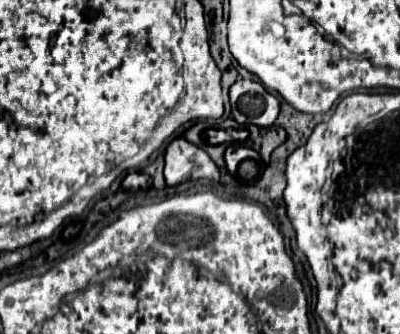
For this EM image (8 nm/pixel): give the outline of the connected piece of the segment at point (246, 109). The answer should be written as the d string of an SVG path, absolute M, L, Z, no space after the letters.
M240 79L230 87L232 119L242 125L268 127L276 121L280 101L266 91L260 81Z

